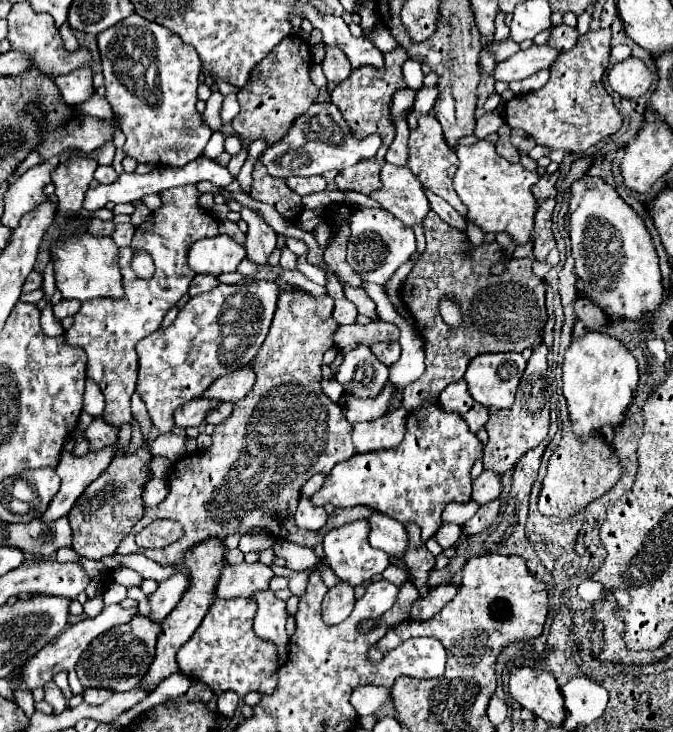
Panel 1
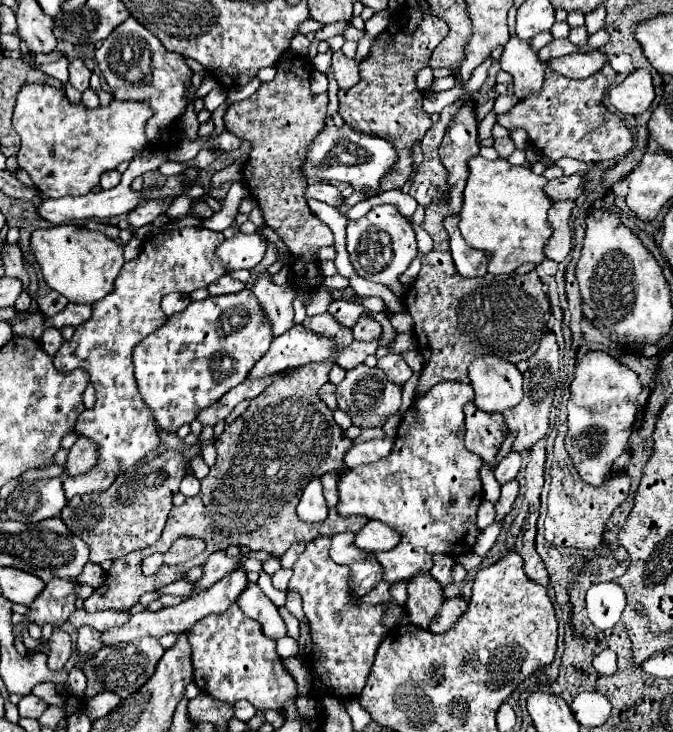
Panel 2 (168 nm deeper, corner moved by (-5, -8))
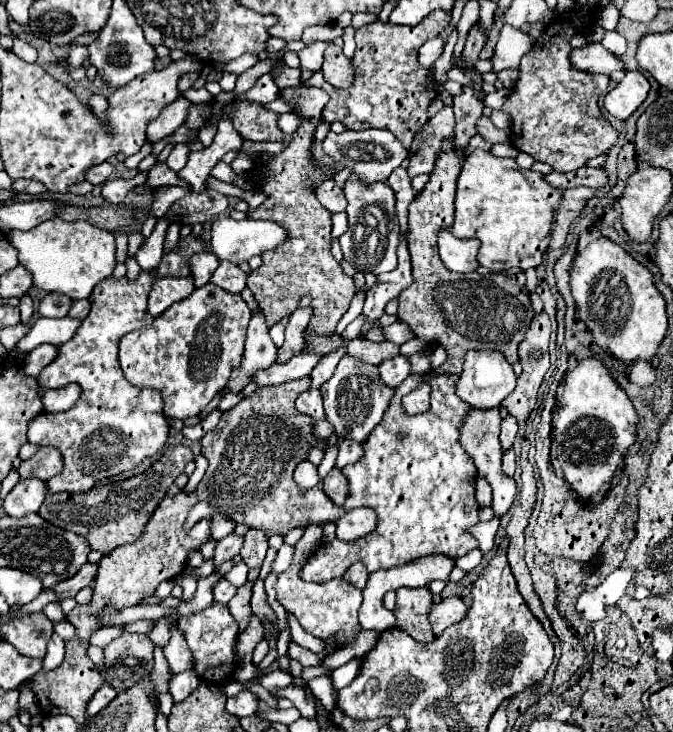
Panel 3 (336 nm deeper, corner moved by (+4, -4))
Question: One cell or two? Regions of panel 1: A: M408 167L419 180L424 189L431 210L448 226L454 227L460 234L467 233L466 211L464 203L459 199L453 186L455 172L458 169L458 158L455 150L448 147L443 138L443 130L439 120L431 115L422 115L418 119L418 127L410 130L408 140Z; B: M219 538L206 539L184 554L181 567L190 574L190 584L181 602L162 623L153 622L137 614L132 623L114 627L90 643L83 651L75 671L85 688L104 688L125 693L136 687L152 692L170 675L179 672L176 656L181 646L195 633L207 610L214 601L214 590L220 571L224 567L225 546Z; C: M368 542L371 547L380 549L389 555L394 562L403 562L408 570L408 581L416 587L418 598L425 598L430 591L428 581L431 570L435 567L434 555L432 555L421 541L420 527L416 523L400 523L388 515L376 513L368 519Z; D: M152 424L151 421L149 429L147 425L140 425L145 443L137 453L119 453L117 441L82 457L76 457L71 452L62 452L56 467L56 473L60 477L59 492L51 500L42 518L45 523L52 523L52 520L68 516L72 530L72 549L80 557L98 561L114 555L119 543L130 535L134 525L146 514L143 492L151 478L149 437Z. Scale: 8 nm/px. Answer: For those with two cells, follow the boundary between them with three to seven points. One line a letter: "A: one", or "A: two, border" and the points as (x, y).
A: two, border (425, 192), (434, 192), (465, 217)
B: two, border (160, 623), (160, 630), (155, 644), (155, 654), (146, 672), (139, 680), (138, 686)
C: two, border (404, 524), (403, 526), (407, 533), (407, 547), (403, 552), (401, 560)
D: two, border (118, 452), (112, 458), (107, 468), (74, 501), (67, 512), (68, 515)

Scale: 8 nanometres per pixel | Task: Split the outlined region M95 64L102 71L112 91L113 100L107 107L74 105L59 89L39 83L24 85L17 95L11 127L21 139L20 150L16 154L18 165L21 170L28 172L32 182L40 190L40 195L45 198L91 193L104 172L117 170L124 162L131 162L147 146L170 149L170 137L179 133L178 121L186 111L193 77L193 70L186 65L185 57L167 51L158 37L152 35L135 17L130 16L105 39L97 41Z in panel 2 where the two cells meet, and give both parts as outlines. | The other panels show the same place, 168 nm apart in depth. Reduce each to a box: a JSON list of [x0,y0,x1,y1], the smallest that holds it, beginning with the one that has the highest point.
[[95,16,193,149],[11,84,152,198]]

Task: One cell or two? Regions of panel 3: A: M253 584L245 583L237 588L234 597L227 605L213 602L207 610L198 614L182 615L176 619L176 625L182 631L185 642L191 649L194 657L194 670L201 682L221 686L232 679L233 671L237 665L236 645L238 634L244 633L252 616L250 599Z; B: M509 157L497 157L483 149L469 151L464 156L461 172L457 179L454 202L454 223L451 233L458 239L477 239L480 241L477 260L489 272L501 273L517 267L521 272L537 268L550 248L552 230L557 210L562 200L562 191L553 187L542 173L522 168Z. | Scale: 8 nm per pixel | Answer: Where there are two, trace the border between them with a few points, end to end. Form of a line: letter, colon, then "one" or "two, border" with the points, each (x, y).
A: two, border (227, 605), (228, 611), (237, 624), (239, 633)
B: one

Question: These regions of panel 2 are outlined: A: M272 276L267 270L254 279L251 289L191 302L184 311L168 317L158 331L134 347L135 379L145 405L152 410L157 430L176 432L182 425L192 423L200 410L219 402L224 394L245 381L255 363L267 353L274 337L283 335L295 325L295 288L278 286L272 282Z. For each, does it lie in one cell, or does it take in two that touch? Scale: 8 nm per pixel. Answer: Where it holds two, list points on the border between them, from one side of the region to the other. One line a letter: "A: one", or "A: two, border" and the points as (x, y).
A: two, border (251, 289), (251, 292), (263, 308), (274, 336)

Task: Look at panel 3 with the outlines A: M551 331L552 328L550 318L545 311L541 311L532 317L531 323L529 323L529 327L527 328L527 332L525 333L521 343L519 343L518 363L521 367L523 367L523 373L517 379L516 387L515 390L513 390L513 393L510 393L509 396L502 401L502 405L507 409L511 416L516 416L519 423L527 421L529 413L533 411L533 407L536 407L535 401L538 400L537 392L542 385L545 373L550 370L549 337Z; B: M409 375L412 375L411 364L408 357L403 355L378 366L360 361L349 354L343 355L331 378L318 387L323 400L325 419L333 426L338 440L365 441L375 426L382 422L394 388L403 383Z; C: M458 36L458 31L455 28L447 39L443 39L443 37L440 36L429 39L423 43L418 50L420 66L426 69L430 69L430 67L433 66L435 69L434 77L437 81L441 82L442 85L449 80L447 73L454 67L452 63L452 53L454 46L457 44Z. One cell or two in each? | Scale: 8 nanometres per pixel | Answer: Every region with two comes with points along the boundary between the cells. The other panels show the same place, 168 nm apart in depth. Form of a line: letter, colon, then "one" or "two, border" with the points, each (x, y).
A: one
B: two, border (378, 366), (380, 378), (393, 388)
C: two, border (446, 39), (440, 56), (433, 65)

